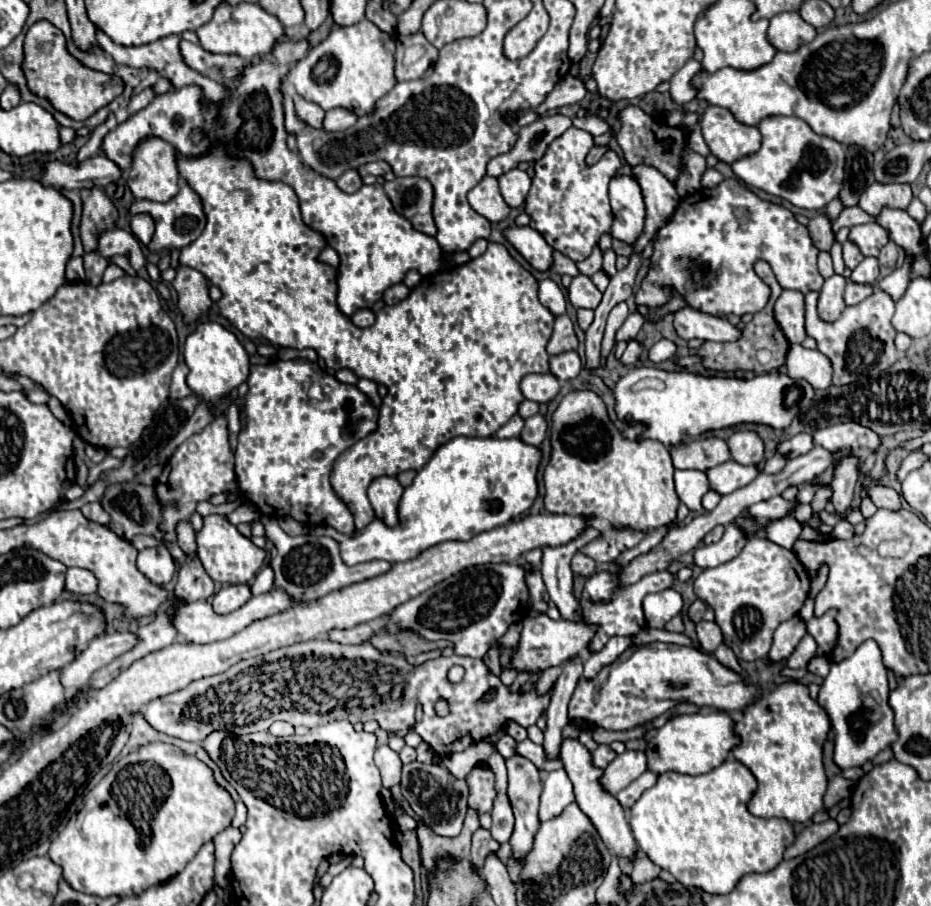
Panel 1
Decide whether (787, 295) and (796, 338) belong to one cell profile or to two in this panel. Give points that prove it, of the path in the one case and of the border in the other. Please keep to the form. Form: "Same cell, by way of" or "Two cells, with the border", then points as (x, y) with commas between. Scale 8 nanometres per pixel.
Same cell, by way of (799, 321)

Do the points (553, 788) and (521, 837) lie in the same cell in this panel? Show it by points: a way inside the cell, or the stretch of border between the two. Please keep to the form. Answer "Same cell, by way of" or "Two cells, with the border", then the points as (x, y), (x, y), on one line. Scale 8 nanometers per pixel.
Two cells, with the border (541, 823), (540, 819), (538, 818), (538, 812), (540, 796), (542, 795), (543, 790), (542, 774)

